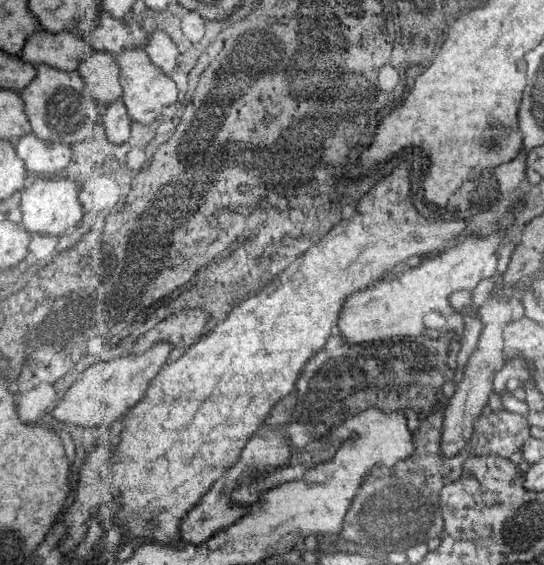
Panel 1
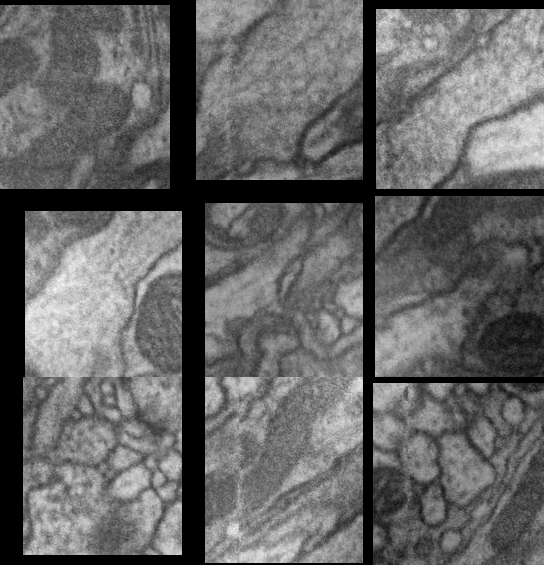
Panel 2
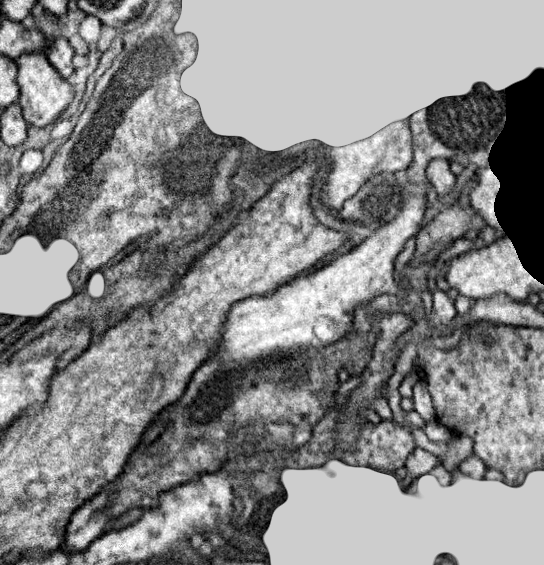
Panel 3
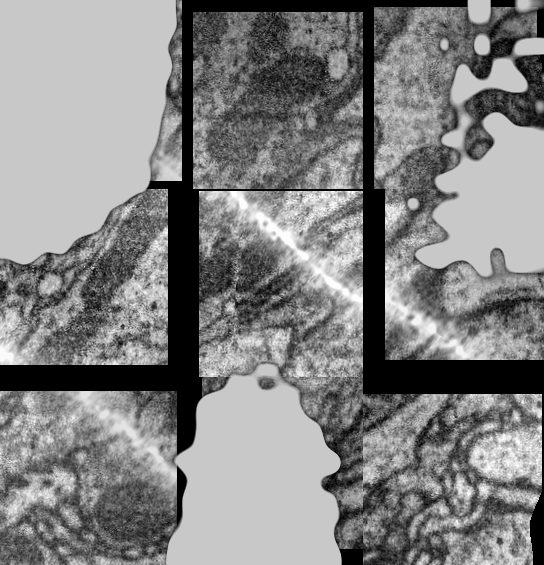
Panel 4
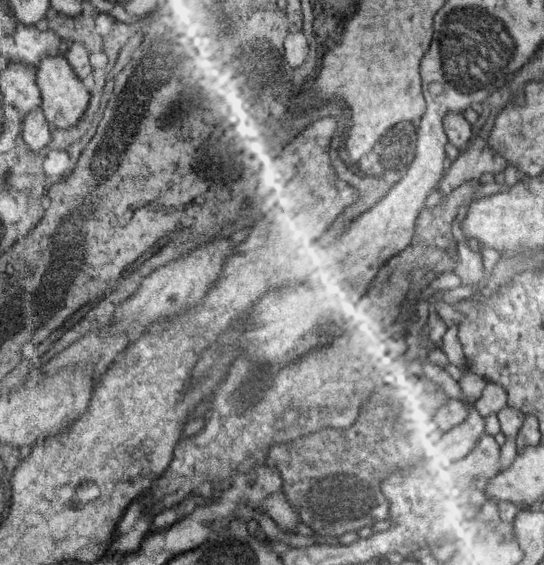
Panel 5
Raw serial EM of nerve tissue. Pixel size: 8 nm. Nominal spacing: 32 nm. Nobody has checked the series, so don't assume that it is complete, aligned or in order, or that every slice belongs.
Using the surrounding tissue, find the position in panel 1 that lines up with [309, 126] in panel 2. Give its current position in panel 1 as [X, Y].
[187, 510]

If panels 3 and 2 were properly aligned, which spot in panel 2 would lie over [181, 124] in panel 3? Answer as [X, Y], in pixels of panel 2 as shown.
[35, 131]

